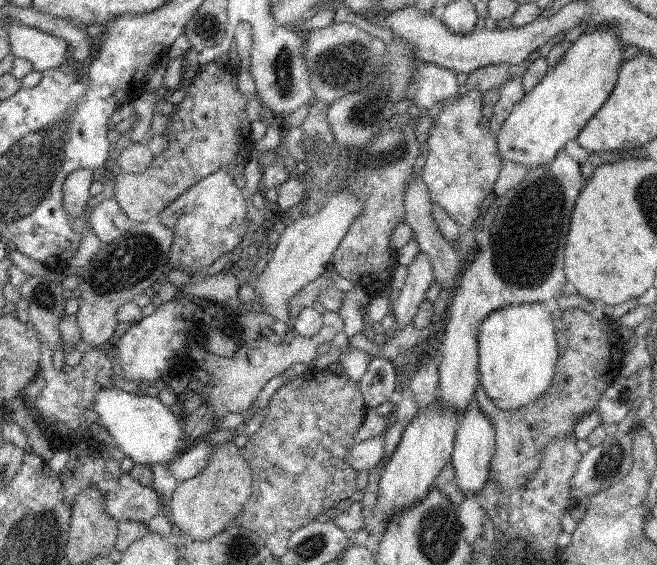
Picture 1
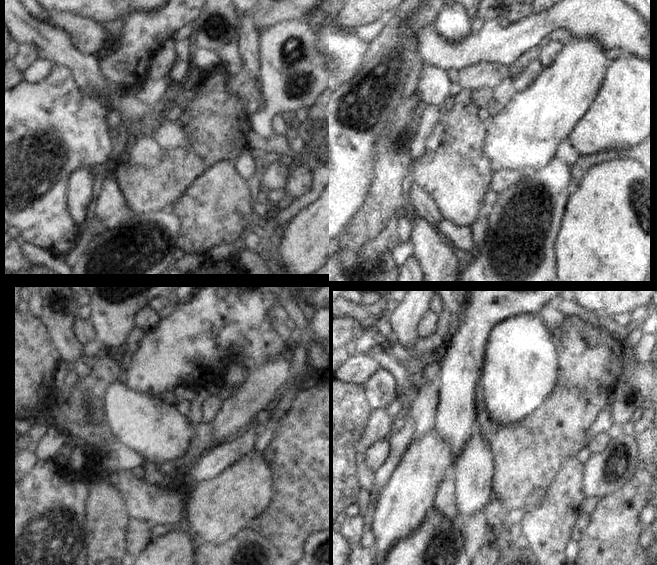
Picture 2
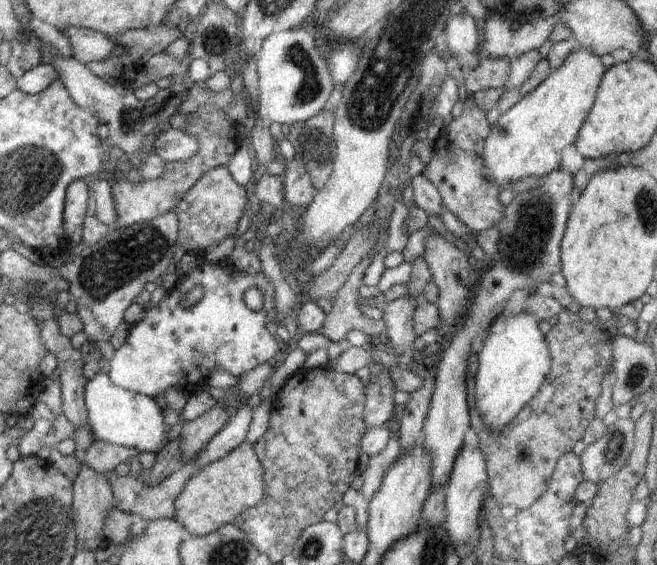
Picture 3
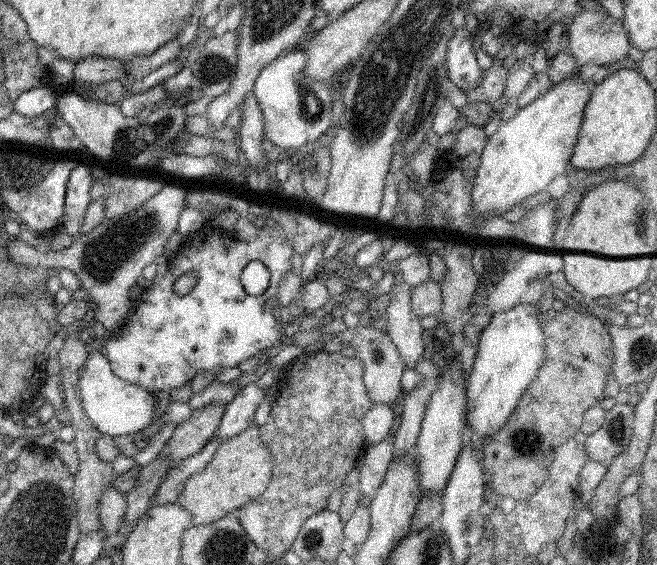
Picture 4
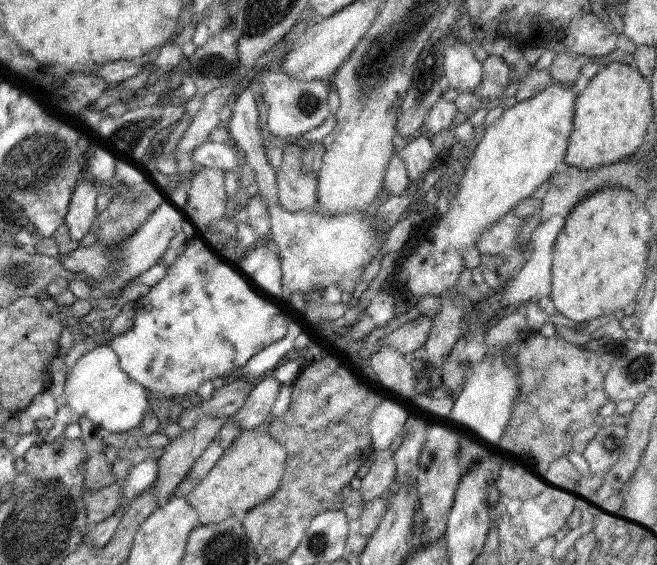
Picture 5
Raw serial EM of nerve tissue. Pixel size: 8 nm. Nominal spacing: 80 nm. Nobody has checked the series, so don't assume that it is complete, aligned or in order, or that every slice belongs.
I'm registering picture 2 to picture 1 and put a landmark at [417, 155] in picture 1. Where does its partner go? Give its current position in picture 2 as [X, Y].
[410, 153]

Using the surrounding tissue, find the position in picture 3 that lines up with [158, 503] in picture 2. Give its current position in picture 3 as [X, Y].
[143, 499]

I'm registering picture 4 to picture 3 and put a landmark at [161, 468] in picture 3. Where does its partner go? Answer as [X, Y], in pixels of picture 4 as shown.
[163, 458]

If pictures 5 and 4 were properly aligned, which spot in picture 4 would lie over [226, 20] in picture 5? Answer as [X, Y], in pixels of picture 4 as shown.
[234, 24]

